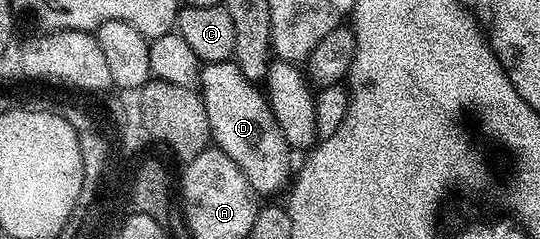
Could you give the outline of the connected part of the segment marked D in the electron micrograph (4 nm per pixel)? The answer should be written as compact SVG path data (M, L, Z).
M235 60L213 61L201 68L198 92L204 99L215 148L234 159L242 175L246 175L252 190L258 195L276 193L279 189L287 190L294 173L293 154L261 86L246 79Z

